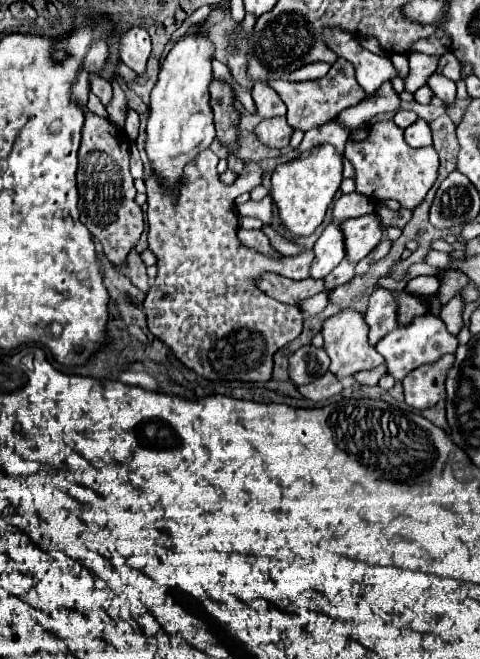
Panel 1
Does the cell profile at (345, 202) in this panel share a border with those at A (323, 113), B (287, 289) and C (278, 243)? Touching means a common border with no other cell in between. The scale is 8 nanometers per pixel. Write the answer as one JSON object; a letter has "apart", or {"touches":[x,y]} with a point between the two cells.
{"A":"apart","B":"apart","C":"apart"}

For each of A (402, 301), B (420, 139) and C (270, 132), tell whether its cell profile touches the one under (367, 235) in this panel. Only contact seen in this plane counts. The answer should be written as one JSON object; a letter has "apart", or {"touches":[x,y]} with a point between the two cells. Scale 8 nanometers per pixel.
{"A":"apart","B":"apart","C":"apart"}

